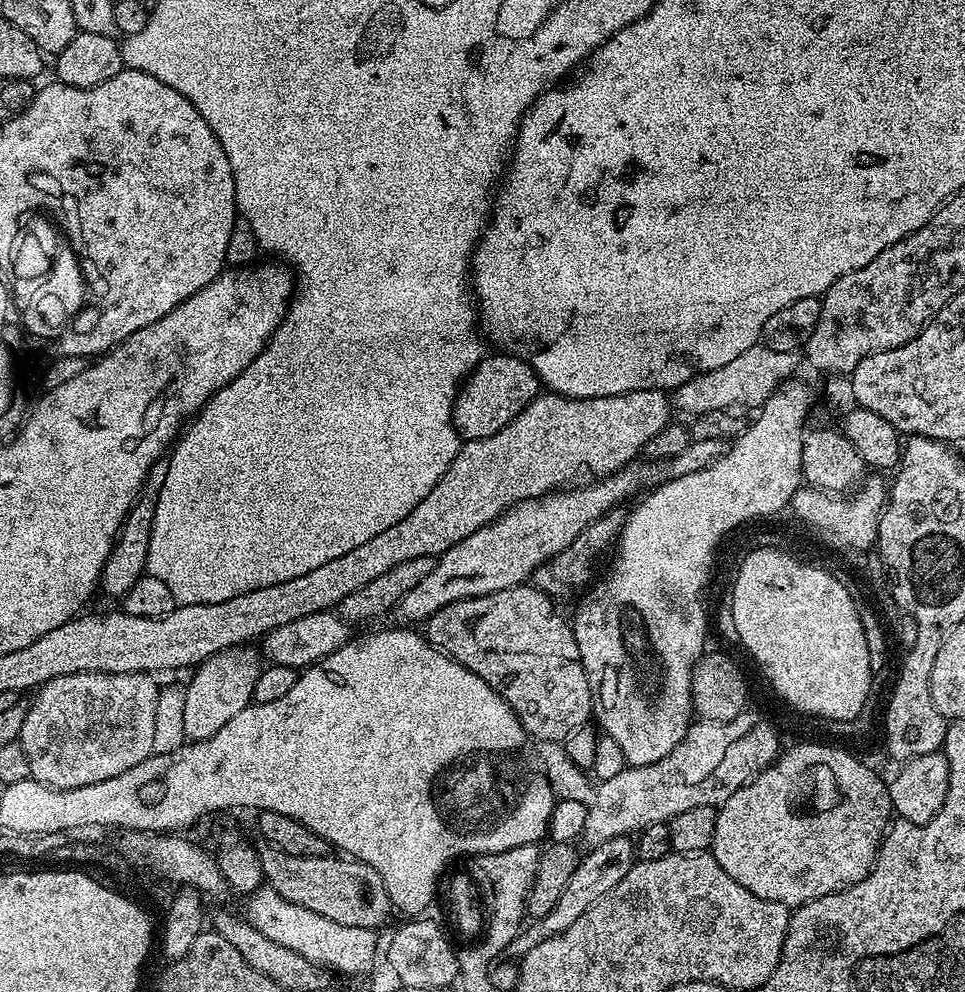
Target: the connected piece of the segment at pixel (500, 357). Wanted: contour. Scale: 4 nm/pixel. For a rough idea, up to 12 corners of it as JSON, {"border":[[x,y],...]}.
{"border":[[488,354],[460,386],[464,440],[498,434],[534,397],[525,360]]}

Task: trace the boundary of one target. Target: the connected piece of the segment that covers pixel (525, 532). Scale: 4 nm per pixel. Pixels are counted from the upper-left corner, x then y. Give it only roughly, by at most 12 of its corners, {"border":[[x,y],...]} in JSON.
{"border":[[718,438],[653,468],[515,504],[442,553],[396,604],[420,626],[442,606],[529,583],[643,486],[710,466]]}

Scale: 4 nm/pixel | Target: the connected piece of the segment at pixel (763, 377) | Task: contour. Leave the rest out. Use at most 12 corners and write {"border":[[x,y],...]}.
{"border":[[757,342],[675,389],[695,418],[763,408],[797,375],[799,351]]}

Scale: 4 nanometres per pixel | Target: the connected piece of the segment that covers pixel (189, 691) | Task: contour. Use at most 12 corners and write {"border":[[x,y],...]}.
{"border":[[239,646],[191,673],[184,735],[218,734],[253,703],[262,660]]}

